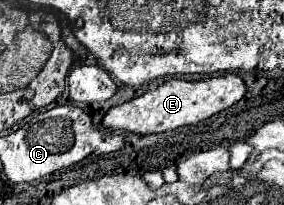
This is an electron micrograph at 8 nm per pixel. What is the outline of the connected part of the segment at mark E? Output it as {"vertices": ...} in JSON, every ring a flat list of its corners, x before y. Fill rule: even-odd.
{"vertices":[[235,73,207,77,201,81,169,79,169,81,161,83,157,89,151,89,151,91,143,93,141,97,135,97,131,101,107,111,107,115,103,117,103,127,113,129,113,131,141,133,141,135,165,133,165,131,173,131,177,127,205,121,205,119,213,117,215,113,235,105,239,99,245,97,245,93,247,93,245,81]]}

